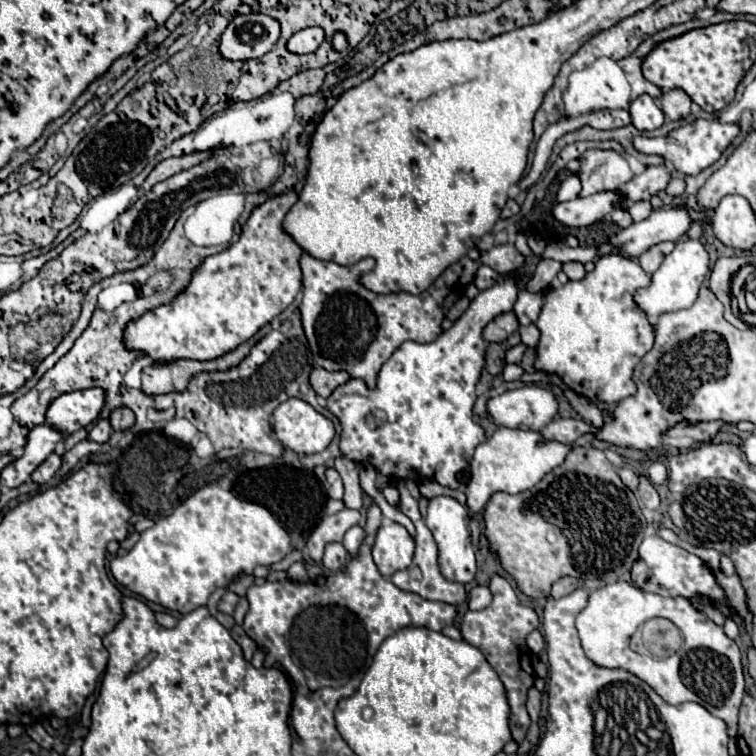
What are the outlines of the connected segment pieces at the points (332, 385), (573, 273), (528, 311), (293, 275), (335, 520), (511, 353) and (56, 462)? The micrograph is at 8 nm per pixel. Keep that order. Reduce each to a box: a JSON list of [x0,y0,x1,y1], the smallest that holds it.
[[310,367,350,397],[562,261,584,279],[514,289,542,325],[124,191,304,363],[308,509,360,565],[505,343,526,364],[32,453,60,485]]

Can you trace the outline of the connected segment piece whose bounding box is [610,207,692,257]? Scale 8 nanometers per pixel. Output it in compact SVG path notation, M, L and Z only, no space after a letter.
M662 207L654 209L650 217L640 223L632 223L630 227L622 229L610 241L618 247L620 253L638 257L648 247L662 243L662 241L678 241L686 235L692 225L692 217L684 207Z

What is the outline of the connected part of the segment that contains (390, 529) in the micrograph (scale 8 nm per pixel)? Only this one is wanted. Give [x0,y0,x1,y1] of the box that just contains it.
[372,521,414,579]

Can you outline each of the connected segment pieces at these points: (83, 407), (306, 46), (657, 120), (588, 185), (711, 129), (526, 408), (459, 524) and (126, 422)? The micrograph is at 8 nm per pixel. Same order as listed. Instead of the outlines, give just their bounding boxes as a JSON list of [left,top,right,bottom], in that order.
[[46,389,104,435],[288,27,324,55],[628,95,664,131],[578,149,634,197],[634,119,740,175],[486,385,558,431],[426,497,476,583],[110,407,134,431]]

